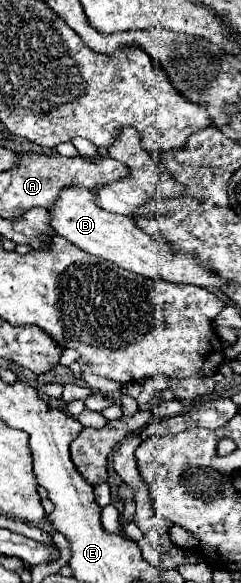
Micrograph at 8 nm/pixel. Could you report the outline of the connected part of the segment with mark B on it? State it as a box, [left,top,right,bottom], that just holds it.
[49,187,223,291]

